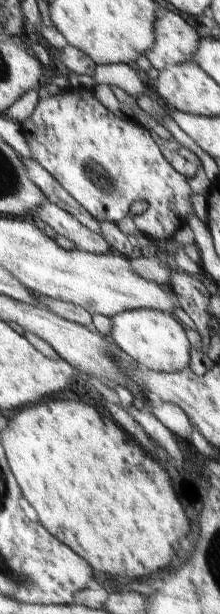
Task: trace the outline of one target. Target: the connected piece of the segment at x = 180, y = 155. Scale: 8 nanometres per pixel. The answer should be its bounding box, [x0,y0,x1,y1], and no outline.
[135,112,199,180]

